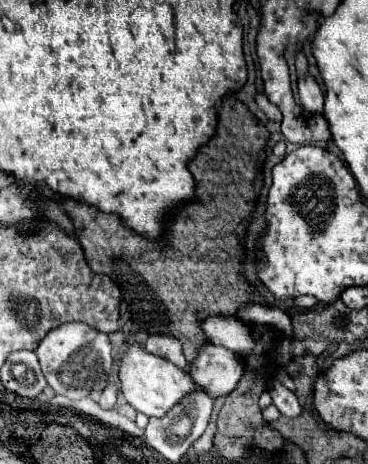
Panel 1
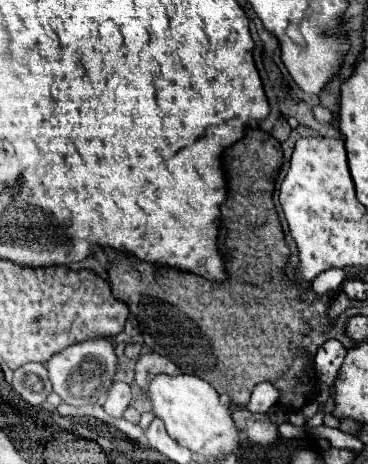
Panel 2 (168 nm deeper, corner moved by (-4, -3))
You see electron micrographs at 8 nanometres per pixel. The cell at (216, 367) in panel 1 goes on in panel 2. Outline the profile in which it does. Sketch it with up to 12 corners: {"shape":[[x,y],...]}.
{"shape":[[231,408],[233,421],[251,444],[280,438],[266,414]]}

